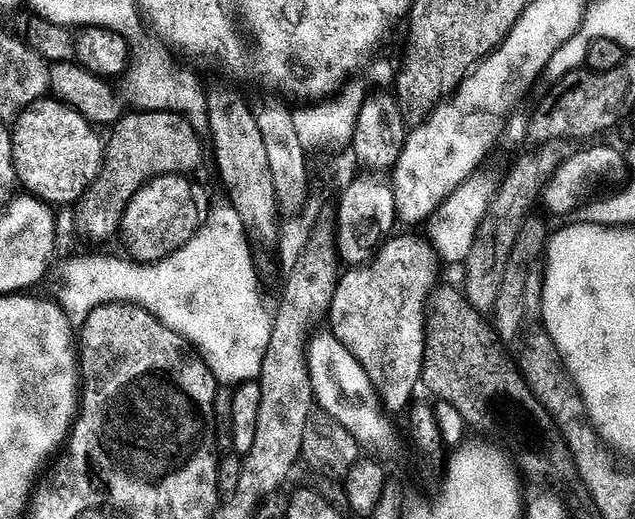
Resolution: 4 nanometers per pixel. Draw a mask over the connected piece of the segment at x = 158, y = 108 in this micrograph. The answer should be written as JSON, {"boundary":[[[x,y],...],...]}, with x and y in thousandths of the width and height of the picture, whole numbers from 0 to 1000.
{"boundary":[[[217,33],[214,42],[208,42],[203,52],[194,52],[189,66],[200,71],[206,94],[208,125],[184,156],[184,187],[197,200],[205,200],[208,210],[238,218],[238,216],[269,216],[274,222],[288,222],[294,225],[301,239],[315,250],[329,245],[329,216],[326,212],[326,175],[318,166],[313,150],[299,135],[293,135],[274,123],[266,96],[261,92],[263,83],[241,64],[233,66],[227,50],[228,37]]]}

